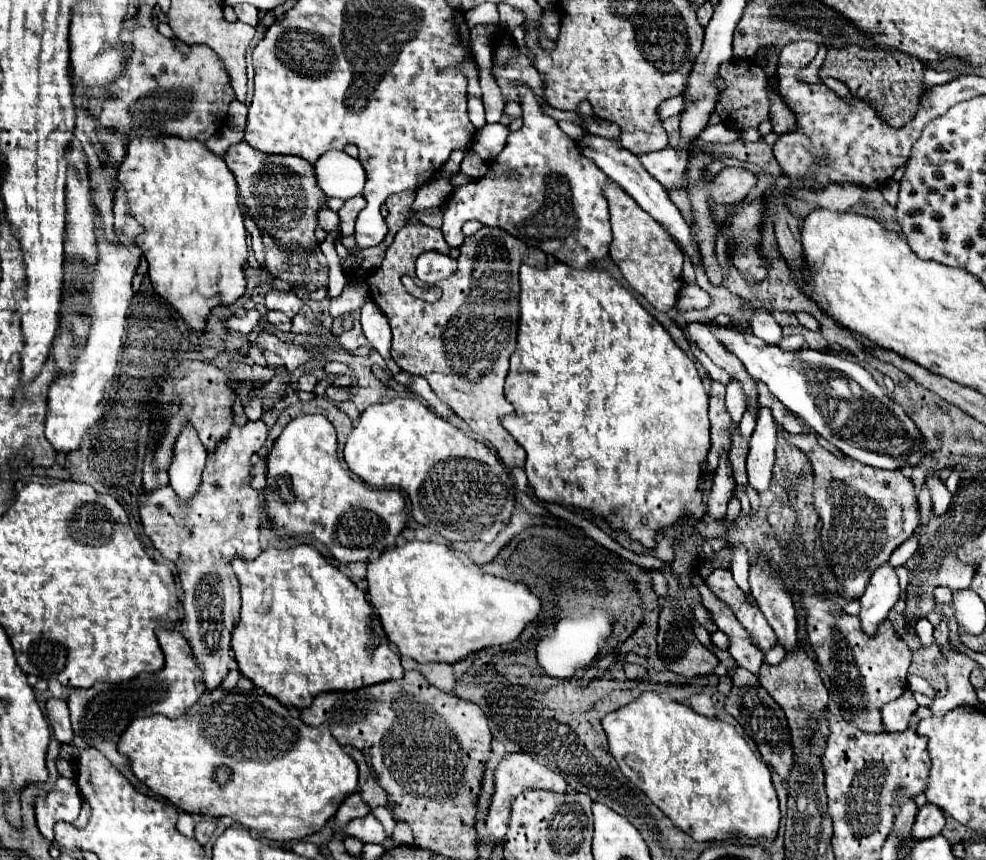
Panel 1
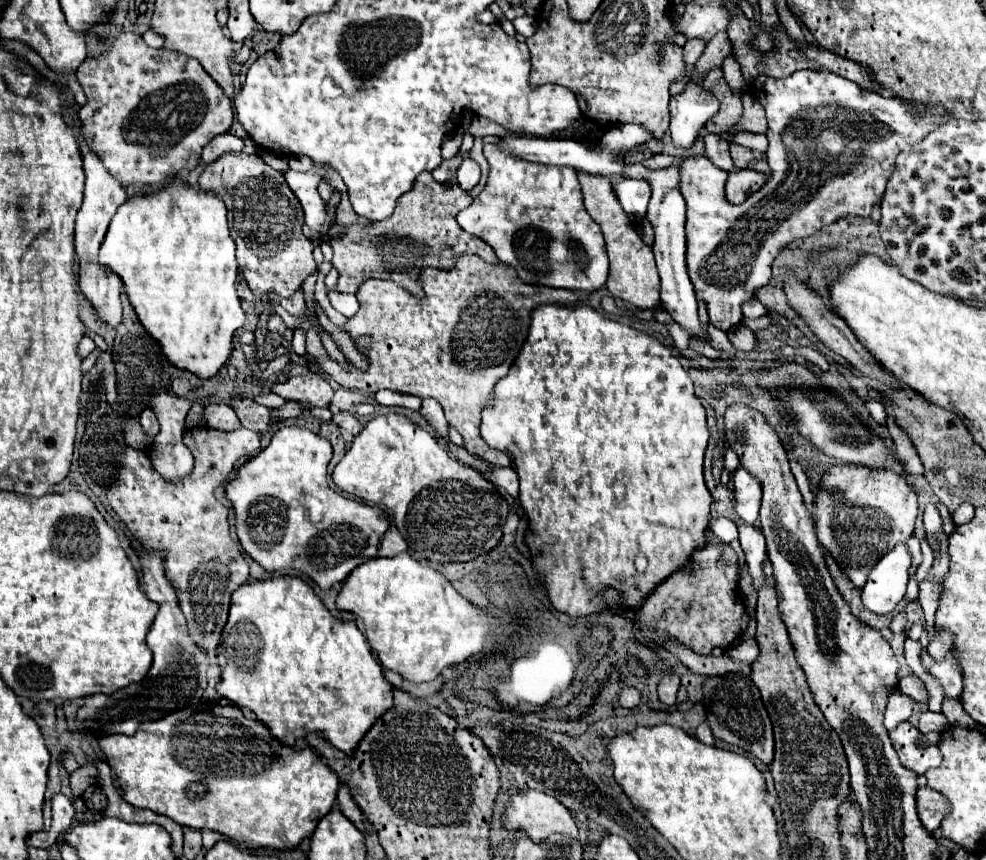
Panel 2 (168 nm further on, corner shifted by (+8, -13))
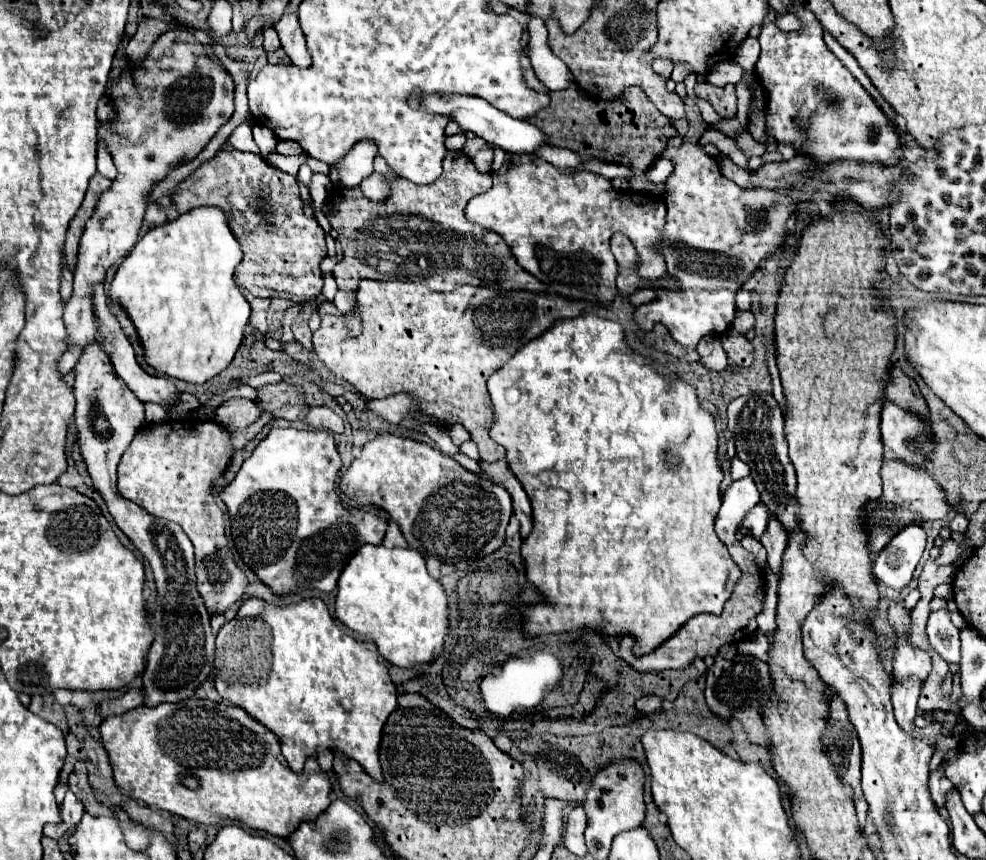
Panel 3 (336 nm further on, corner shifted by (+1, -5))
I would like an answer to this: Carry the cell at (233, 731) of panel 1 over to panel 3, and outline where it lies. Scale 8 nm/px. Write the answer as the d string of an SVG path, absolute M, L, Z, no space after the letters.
M189 698L189 700L183 700L183 702L177 702L177 704L159 704L157 708L147 708L147 706L139 706L139 708L133 708L121 716L109 716L103 720L103 728L99 726L101 730L101 738L103 738L103 744L109 752L109 762L111 762L111 768L113 768L113 778L115 778L115 784L121 786L125 792L129 792L131 798L135 800L141 800L145 802L147 806L155 806L155 808L161 808L165 812L171 812L171 814L177 814L177 816L183 816L191 822L197 822L197 824L217 824L223 822L223 820L235 820L235 822L241 822L253 830L263 830L263 832L269 832L273 836L291 836L299 824L303 822L313 822L319 814L323 814L327 810L327 806L331 804L331 790L333 790L333 780L331 780L331 774L321 770L321 766L317 764L317 758L311 756L307 758L307 764L303 768L303 772L295 774L287 760L283 758L281 754L281 744L277 740L277 736L265 728L263 724L259 724L259 720L251 718L247 712L243 712L241 708L235 708L233 704L219 704L219 702L211 702L211 700L199 700L199 698Z

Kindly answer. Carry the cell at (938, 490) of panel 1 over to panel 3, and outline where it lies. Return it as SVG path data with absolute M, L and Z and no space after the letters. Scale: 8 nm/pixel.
M899 370L893 372L891 380L885 384L885 400L897 404L901 410L905 410L909 414L915 414L923 422L929 420L927 404L919 392L915 380L911 380L909 376L905 376Z

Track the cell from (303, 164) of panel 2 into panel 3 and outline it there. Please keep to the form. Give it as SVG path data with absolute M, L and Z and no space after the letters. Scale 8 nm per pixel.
M271 154L271 156L267 158L267 162L269 162L271 166L275 166L275 168L279 168L279 170L283 170L283 172L287 172L287 174L293 174L293 176L295 176L295 174L297 174L297 170L299 170L299 166L307 162L307 154L297 154L297 156Z

